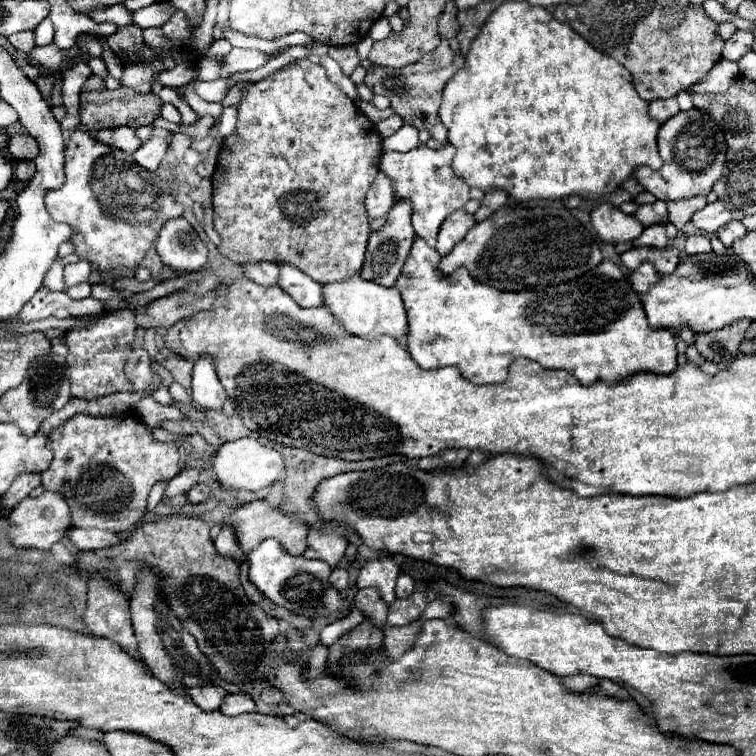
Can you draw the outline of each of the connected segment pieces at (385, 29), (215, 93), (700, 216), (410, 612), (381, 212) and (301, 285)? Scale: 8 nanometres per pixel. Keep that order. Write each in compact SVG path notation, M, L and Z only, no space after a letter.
M383 16L381 20L377 20L375 24L373 24L373 28L371 28L371 32L369 32L369 36L373 38L373 40L383 40L383 38L387 38L389 36L389 32L391 32L391 26L389 26L389 20Z
M219 78L215 82L197 82L195 90L199 96L211 96L211 102L221 102L227 94L227 80Z
M721 200L707 204L703 210L699 210L691 222L695 224L697 230L703 230L707 234L715 234L723 224L727 224L729 220L733 220L731 212L721 204Z
M419 588L405 600L397 600L393 606L389 606L387 614L387 626L405 626L415 622L421 616L421 610L427 606L425 592L419 592Z
M379 172L377 178L373 180L373 184L367 192L367 200L365 200L369 218L373 220L379 216L385 216L395 202L397 202L397 196L395 196L393 180L385 172Z
M279 264L279 268L281 268L281 284L279 286L285 292L289 292L289 296L293 296L293 300L297 300L297 304L301 304L305 308L325 304L323 284L315 282L313 278L299 272L291 264Z

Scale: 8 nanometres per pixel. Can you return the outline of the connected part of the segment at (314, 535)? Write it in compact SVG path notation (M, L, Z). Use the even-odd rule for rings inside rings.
M309 532L307 550L303 552L305 558L317 558L327 562L331 568L337 568L347 548L347 540L335 536L333 532Z

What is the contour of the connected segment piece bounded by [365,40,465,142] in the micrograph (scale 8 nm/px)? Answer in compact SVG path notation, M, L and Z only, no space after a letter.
M441 40L441 44L425 54L419 62L407 64L403 68L385 68L385 66L373 66L367 76L365 76L365 84L375 92L375 94L383 94L391 100L391 108L401 114L405 118L407 124L413 124L415 128L425 128L429 130L431 138L445 142L447 140L447 128L445 124L439 120L439 104L441 104L441 92L445 88L445 84L449 82L449 78L465 64L465 56L459 52L453 52L449 48L447 40Z

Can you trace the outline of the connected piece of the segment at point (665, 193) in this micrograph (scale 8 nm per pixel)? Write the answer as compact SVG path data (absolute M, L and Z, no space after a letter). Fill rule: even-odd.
M691 108L687 112L679 112L661 126L659 154L663 158L663 166L659 170L653 170L649 166L635 170L635 178L647 192L665 202L707 196L713 184L723 176L725 138L721 136L721 130L717 128L717 124L713 124L713 118L709 114Z

